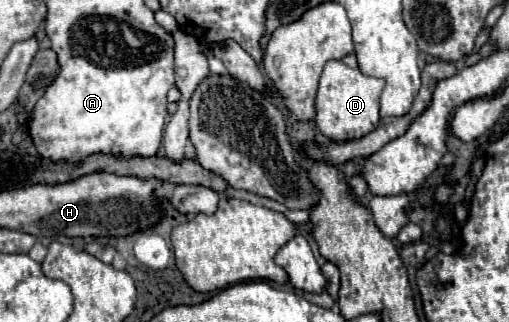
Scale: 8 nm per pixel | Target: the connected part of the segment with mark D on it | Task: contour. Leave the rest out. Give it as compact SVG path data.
M330 60L324 66L320 86L318 86L318 96L316 96L314 122L318 130L336 142L358 140L370 134L380 122L378 98L380 98L382 88L384 88L384 82L380 78L364 76L360 70L350 68L340 60Z

